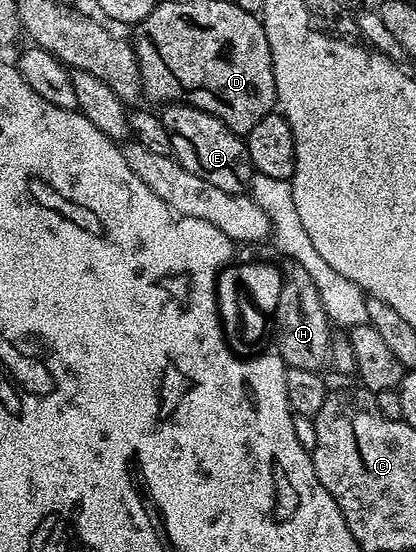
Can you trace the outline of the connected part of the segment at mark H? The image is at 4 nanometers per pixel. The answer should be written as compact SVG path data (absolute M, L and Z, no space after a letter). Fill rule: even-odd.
M284 259L279 264L281 274L284 276L284 284L282 285L282 293L278 300L278 307L274 314L276 320L276 347L279 357L284 366L294 369L306 369L307 371L323 372L325 365L329 362L332 354L332 346L334 342L333 324L328 321L328 314L322 305L322 297L318 297L318 289L314 289L314 281L310 281L310 273L306 273L306 269L302 269L302 265L298 265L298 261L293 259Z

